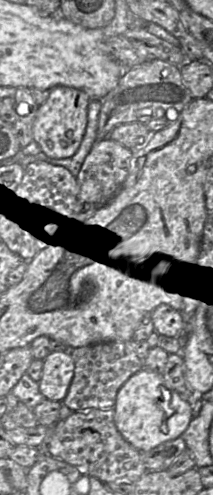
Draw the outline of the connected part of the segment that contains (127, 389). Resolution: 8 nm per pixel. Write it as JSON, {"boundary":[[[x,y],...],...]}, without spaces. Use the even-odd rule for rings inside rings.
{"boundary":[[[145,368],[133,374],[122,385],[113,408],[117,430],[141,452],[180,437],[193,418],[191,404],[165,383],[163,374]]]}

